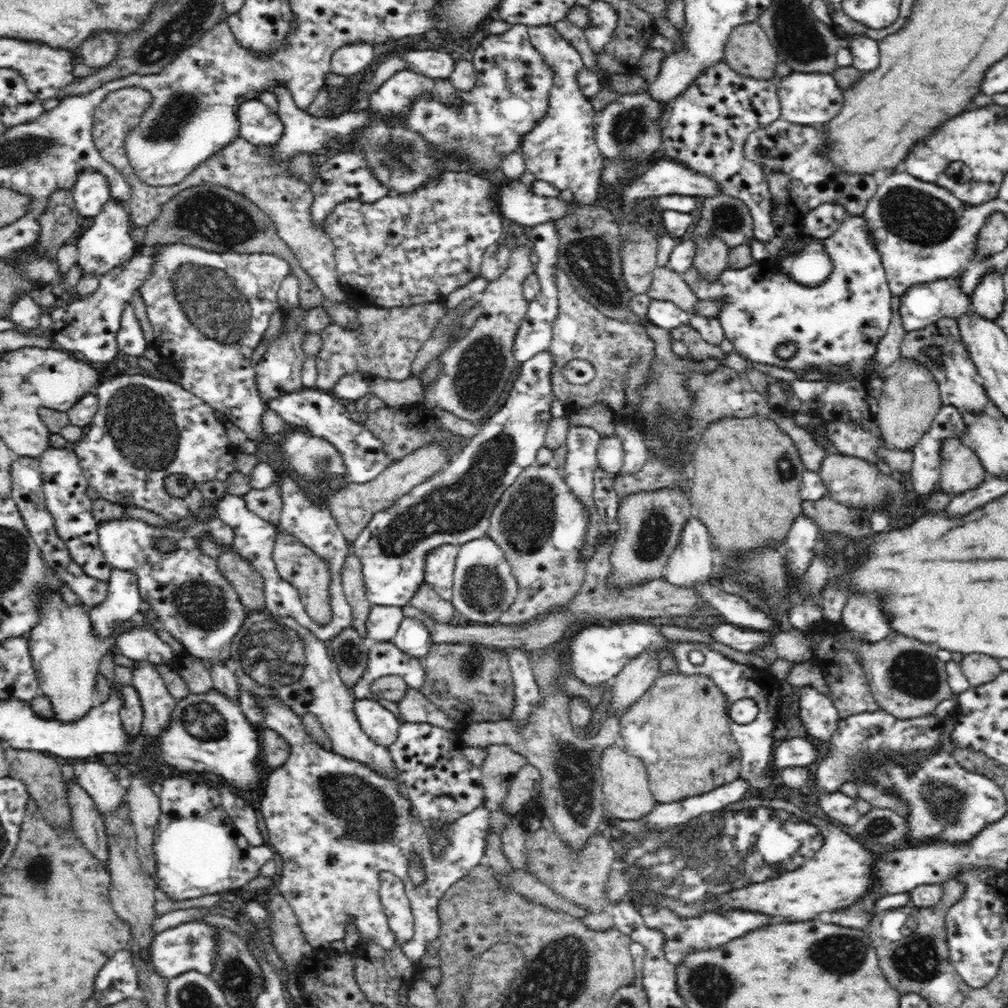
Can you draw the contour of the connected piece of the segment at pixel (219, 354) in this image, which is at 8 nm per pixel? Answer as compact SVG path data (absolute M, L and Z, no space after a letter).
M160 244L156 248L153 274L139 289L153 328L155 339L151 346L162 356L162 362L177 370L176 381L184 390L191 391L214 410L223 412L232 424L246 433L248 440L270 446L269 434L262 427L267 406L255 385L253 352L266 334L272 315L279 312L278 292L284 278L292 274L292 265L275 255L218 254L184 244Z

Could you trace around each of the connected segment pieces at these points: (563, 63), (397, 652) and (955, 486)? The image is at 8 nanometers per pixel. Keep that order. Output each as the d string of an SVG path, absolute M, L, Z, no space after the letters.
M532 26L527 32L534 50L542 56L543 63L553 75L545 115L538 119L527 133L523 134L522 142L519 144L518 150L522 153L525 168L532 172L536 180L550 184L558 192L570 190L577 204L595 205L600 193L600 173L602 173L604 155L595 143L593 129L595 111L590 98L584 94L578 81L578 74L584 70L581 56L567 39L562 38L555 26Z
M367 637L364 638L364 642L369 650L367 667L362 676L350 687L352 694L358 700L370 699L384 705L387 710L394 712L402 721L402 715L400 715L398 708L383 697L378 697L370 689L370 686L380 676L398 674L398 676L402 676L406 684L419 690L425 677L419 657L402 652L391 640L377 641Z
M946 438L940 444L941 471L937 482L937 491L953 497L960 496L964 492L970 492L970 490L976 490L978 486L982 486L982 482L986 480L987 476L987 472L977 455L967 447L964 447L959 439Z

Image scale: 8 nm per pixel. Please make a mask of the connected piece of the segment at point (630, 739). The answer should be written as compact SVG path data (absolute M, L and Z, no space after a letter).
M673 671L656 678L654 684L619 720L620 741L628 755L638 756L646 764L649 787L656 802L674 802L707 793L738 778L741 752L732 738L733 723L728 717L729 705L722 691L712 679L704 675L692 676Z

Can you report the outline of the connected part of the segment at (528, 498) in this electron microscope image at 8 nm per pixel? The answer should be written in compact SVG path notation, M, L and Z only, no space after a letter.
M552 464L528 466L528 468L516 478L516 482L502 494L500 500L498 500L498 504L496 504L496 507L493 509L491 526L486 534L488 538L492 539L492 542L496 543L496 546L500 547L500 550L503 550L504 558L507 559L508 564L511 566L511 573L515 575L518 585L518 594L516 595L515 601L506 611L500 613L500 616L497 618L499 623L505 625L518 625L519 622L536 620L536 618L540 618L540 616L552 612L552 609L560 608L562 605L566 605L570 602L571 598L579 592L580 585L583 584L584 580L586 560L583 560L582 550L588 525L590 525L590 515L588 515L587 508L584 508L583 503L579 502L579 499L575 498L574 494L571 494L570 487L563 481L562 472L560 472L557 467L554 467Z

